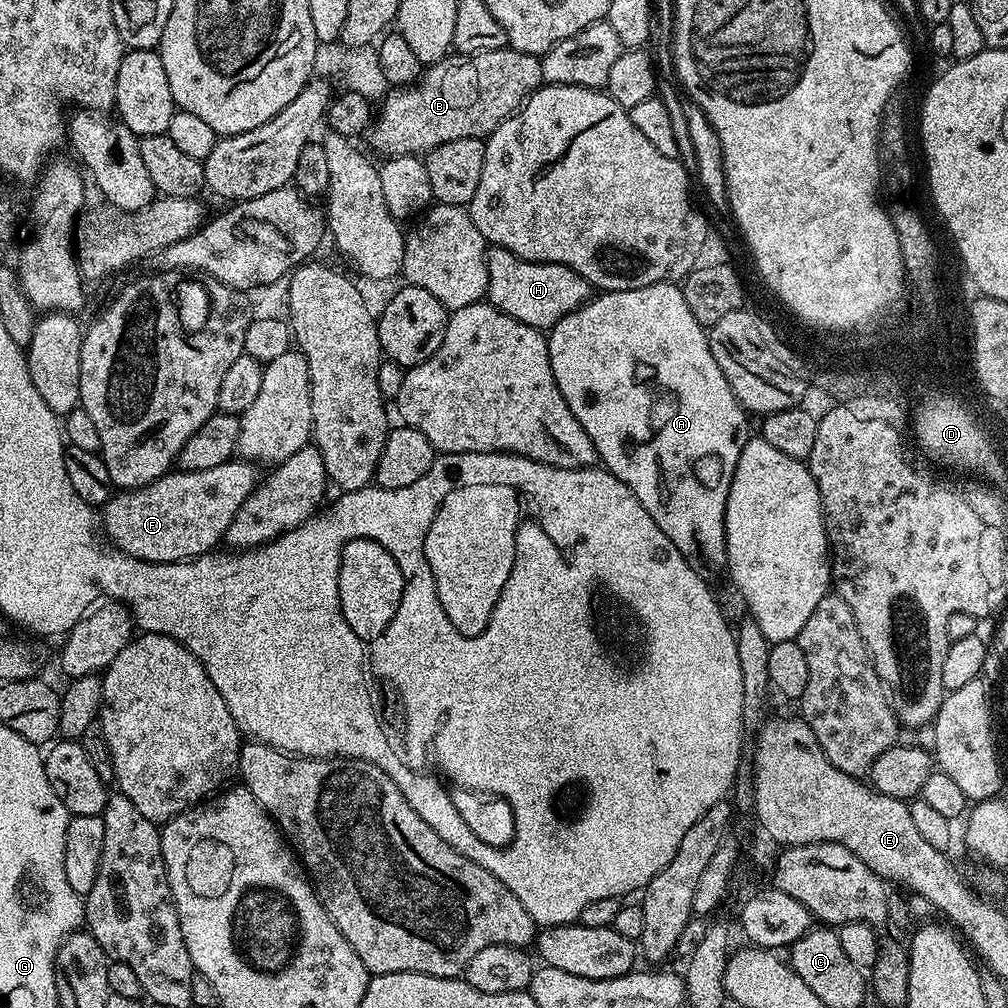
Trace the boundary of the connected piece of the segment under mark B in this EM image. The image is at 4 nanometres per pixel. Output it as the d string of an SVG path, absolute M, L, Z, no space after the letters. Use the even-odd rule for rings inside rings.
M499 48L493 52L478 52L461 59L452 54L437 64L425 67L415 83L401 87L381 102L370 125L372 148L384 158L427 154L446 142L458 142L458 138L479 140L488 137L494 129L507 120L537 88L544 84L539 56L522 54L514 49Z

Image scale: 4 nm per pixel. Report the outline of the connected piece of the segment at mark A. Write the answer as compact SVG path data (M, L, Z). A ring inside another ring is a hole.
M675 283L651 284L642 286L638 290L622 290L621 292L605 292L593 295L588 303L566 314L547 333L548 353L550 354L550 370L554 370L554 382L558 382L558 390L562 390L562 398L566 398L566 406L574 410L574 418L582 422L582 430L590 434L590 442L594 442L599 463L618 482L622 482L638 498L642 510L658 522L658 530L678 546L678 554L686 558L686 562L699 576L713 578L725 571L728 567L726 558L726 530L724 529L724 519L726 518L726 498L730 494L732 479L738 466L738 458L750 438L748 432L749 413L738 402L734 390L730 390L730 382L726 382L726 374L714 362L714 354L708 345L708 333L705 325L690 314L690 306L686 306L683 287Z

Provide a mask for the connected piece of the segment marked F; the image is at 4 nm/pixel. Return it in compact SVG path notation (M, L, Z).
M239 458L226 461L222 466L210 466L210 470L201 472L182 472L179 470L169 471L168 475L158 478L153 484L147 484L145 488L133 488L131 490L120 490L113 495L107 504L103 505L104 512L104 532L108 535L107 543L115 548L117 552L125 552L127 556L133 556L139 560L145 560L151 564L177 564L180 560L190 560L198 556L203 556L215 549L223 541L226 530L230 522L234 522L234 514L238 514L238 506L246 502L246 498L255 490L258 483L257 465Z

